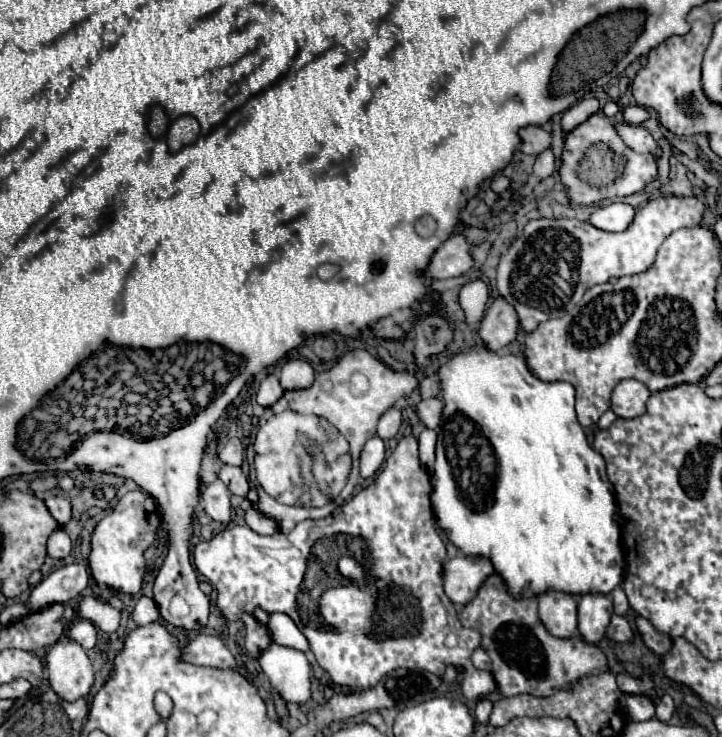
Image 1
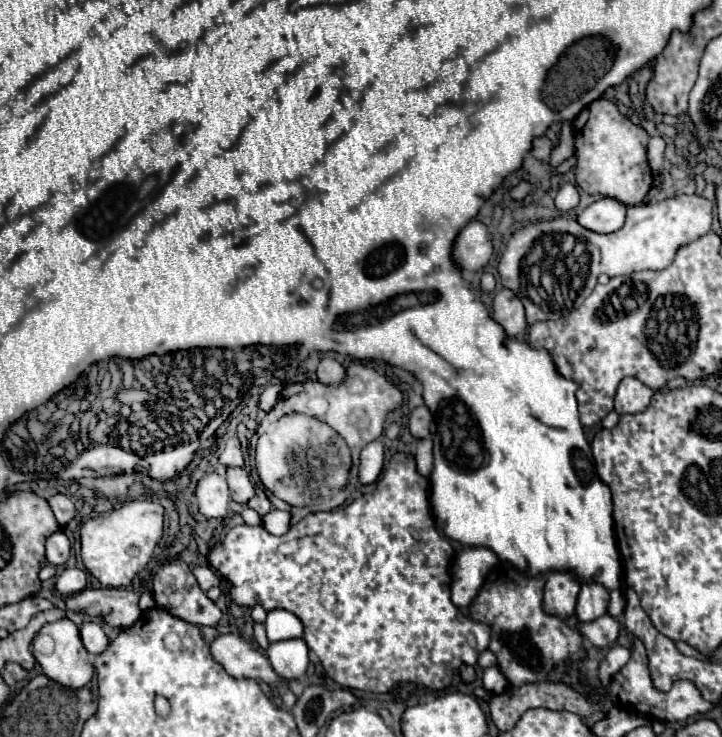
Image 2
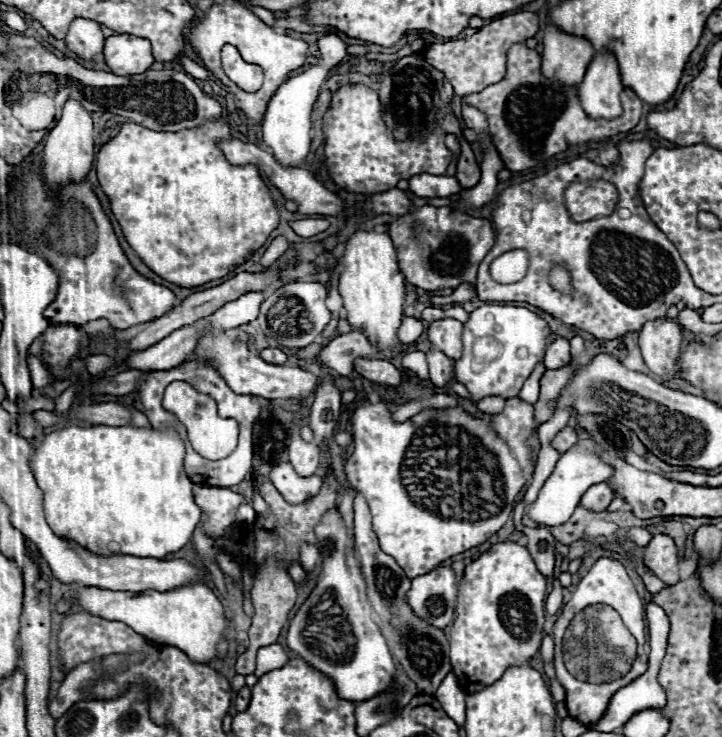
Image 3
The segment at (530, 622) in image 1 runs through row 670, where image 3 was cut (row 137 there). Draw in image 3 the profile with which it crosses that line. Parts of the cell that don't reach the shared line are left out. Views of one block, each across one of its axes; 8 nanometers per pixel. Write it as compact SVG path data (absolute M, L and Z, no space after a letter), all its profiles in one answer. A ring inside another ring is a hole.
M514 44L508 52L506 76L498 84L492 84L482 92L464 98L466 104L486 114L492 142L498 148L502 162L508 170L520 172L532 168L548 160L552 154L564 152L570 144L598 142L618 132L632 130L640 122L644 108L640 98L630 88L622 90L622 116L618 116L616 120L594 120L582 110L578 88L562 86L552 78L544 78L540 64L542 56L536 50L530 50L524 44ZM600 128L608 128L610 132L600 132Z

